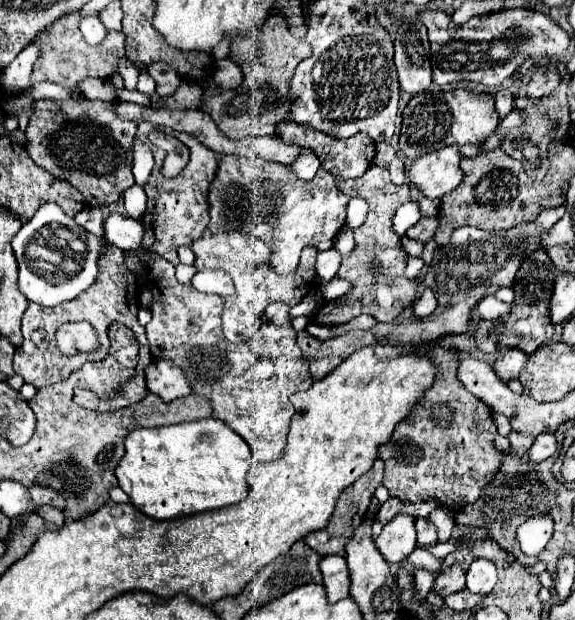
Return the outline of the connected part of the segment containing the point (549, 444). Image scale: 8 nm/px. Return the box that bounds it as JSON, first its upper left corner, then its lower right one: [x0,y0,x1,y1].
[529,433,557,463]

